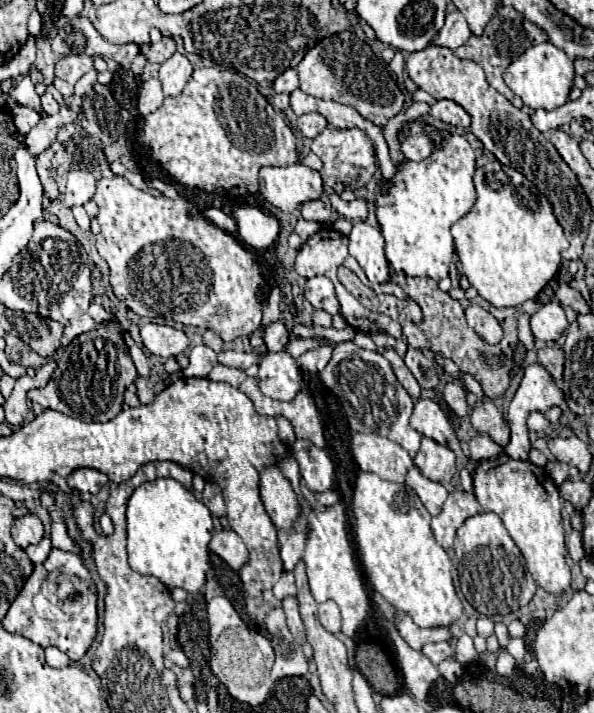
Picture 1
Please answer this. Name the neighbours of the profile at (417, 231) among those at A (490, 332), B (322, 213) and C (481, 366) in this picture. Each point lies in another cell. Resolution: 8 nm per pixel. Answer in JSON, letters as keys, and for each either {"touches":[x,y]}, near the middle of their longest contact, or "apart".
{"A":"apart","B":"apart","C":{"touches":[427,277]}}

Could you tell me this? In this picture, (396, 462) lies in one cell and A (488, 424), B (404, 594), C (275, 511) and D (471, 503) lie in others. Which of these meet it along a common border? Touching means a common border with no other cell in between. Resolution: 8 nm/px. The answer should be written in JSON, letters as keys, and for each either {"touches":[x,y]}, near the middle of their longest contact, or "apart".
{"A":"apart","B":{"touches":[381,477]},"C":"apart","D":"apart"}

